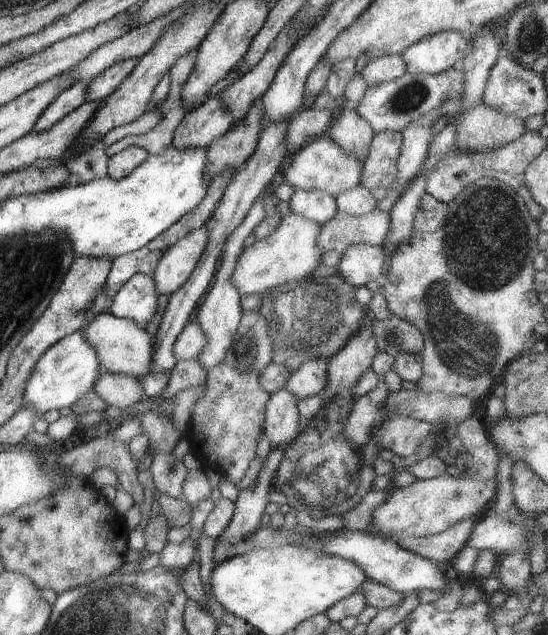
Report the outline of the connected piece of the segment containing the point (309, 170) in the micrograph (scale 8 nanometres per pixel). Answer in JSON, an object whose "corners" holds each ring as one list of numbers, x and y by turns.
{"corners":[[326,137,313,139,300,151,291,154,288,167,283,169,284,182,292,185,294,190,322,191,336,198,340,193,354,189,363,183,365,161,358,161,356,155,346,154,336,141]]}

